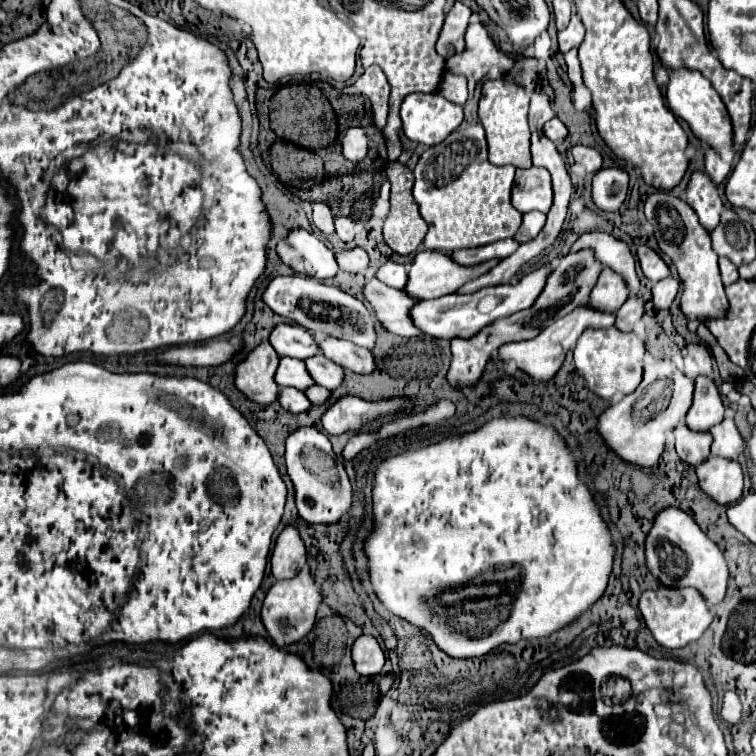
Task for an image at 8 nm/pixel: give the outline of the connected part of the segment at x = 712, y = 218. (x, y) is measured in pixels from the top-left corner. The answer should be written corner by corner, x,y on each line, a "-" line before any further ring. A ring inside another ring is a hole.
693,172
685,190
687,204
697,212
699,222
711,232
719,224
723,202
719,198
717,186
705,176
705,172

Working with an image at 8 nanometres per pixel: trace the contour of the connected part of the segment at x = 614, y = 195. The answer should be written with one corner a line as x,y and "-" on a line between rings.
601,168
593,178
593,202
607,212
619,210
629,190
629,174
623,168

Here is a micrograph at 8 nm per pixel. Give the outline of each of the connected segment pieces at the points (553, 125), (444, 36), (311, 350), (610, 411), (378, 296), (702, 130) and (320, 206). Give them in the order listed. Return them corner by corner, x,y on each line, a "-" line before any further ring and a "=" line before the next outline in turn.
553,118
553,120
549,120
549,122
545,124
545,136
547,136
549,140
553,140
553,142
565,140
567,134
569,134
569,132
567,132
565,124
563,124
559,118
=
455,2
453,8
449,10
449,14
445,16
445,24
443,24
441,36
437,40
437,52
443,58
451,58
453,54
463,52
463,48
465,48
463,36
465,36
469,16
471,16
471,10
461,2
=
277,324
269,334
269,342
279,356
305,360
309,356
321,354
311,332
297,324
=
663,358
661,362
645,368
643,382
637,390
625,396
621,402
611,404
601,416
597,430
605,442
625,460
639,466
655,466
665,446
665,432
673,430
685,420
685,414
693,398
693,380
689,380
671,360
=
371,278
363,286
363,296
371,304
381,326
385,330
389,330
391,334
405,336
405,338
413,338
413,336
421,334
409,318
409,310
411,310
411,306
417,304
417,300
409,298
403,290
389,288
383,282
379,282
377,278
=
667,68
667,74
669,74
669,86
667,86
667,104
669,104
669,108
679,118
683,118
691,126
695,136
699,140
703,140
707,146
711,146
715,150
731,148
733,146
731,118
727,114
727,108
725,108
723,100
719,98
715,88
711,86
711,82
701,72
689,70
689,68
677,68
677,70
=
315,202
313,204
313,222
323,232
333,232
333,214
329,212
327,204

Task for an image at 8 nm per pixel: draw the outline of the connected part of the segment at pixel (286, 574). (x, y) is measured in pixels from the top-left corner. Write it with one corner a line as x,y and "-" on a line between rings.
287,526
277,538
277,544
271,556
271,572
277,580
289,580
305,566
305,562
307,562
305,544
299,538
297,528

